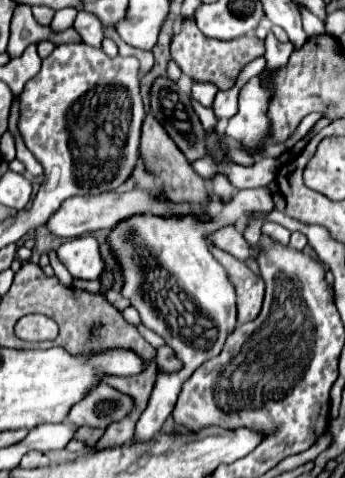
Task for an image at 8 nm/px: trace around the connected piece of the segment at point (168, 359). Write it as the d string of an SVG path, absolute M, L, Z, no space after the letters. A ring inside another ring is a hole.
M161 346L157 348L157 354L159 354L159 360L155 356L155 364L157 364L157 370L159 372L165 372L165 374L171 374L171 372L179 372L183 368L183 362L175 356L175 352L171 350L171 346Z

